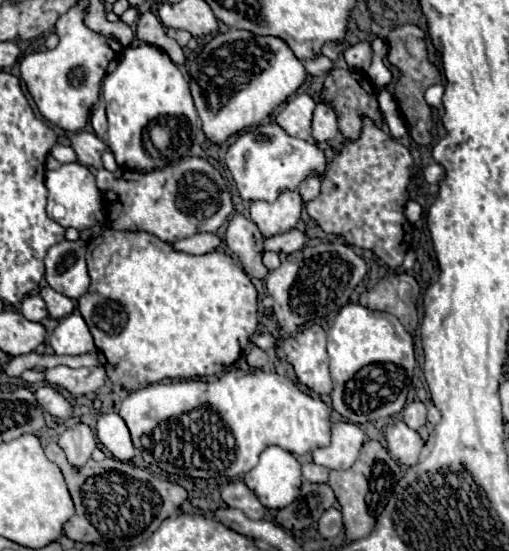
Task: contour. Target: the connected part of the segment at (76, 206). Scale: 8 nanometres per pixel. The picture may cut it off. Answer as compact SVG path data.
M71 162L71 164L61 164L57 170L49 170L45 174L45 186L47 186L47 214L61 224L63 228L89 228L95 222L105 220L105 204L103 204L103 196L95 184L95 176L87 170L87 166L79 164L79 162Z

